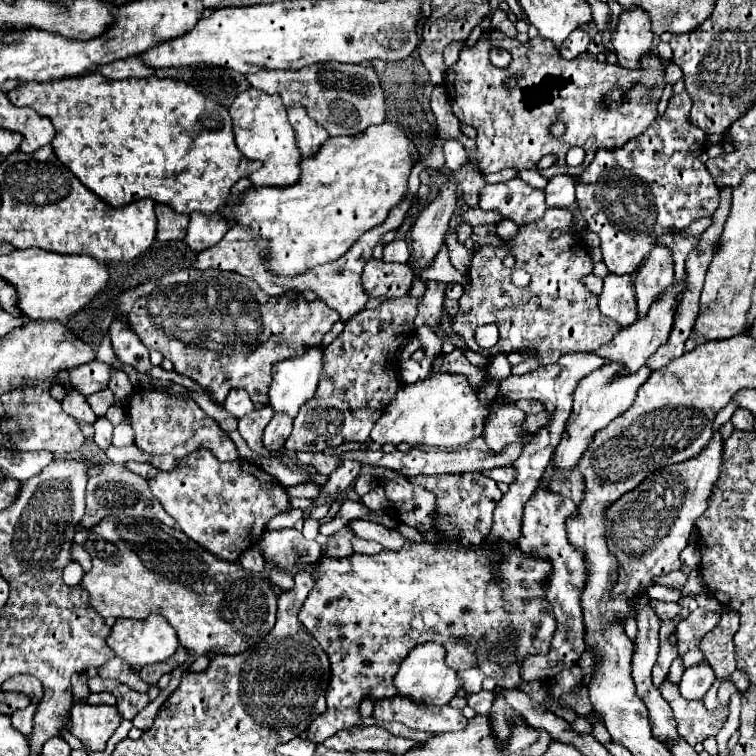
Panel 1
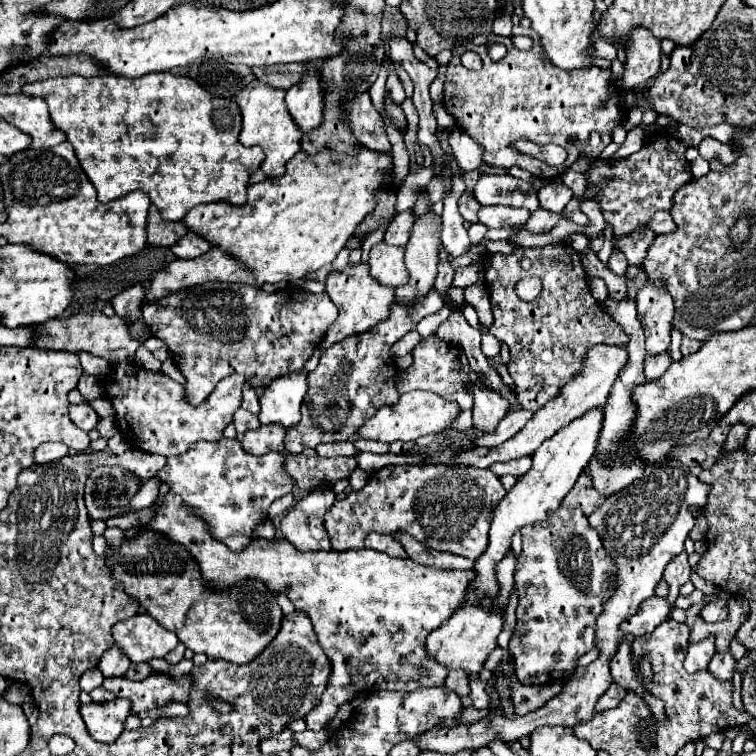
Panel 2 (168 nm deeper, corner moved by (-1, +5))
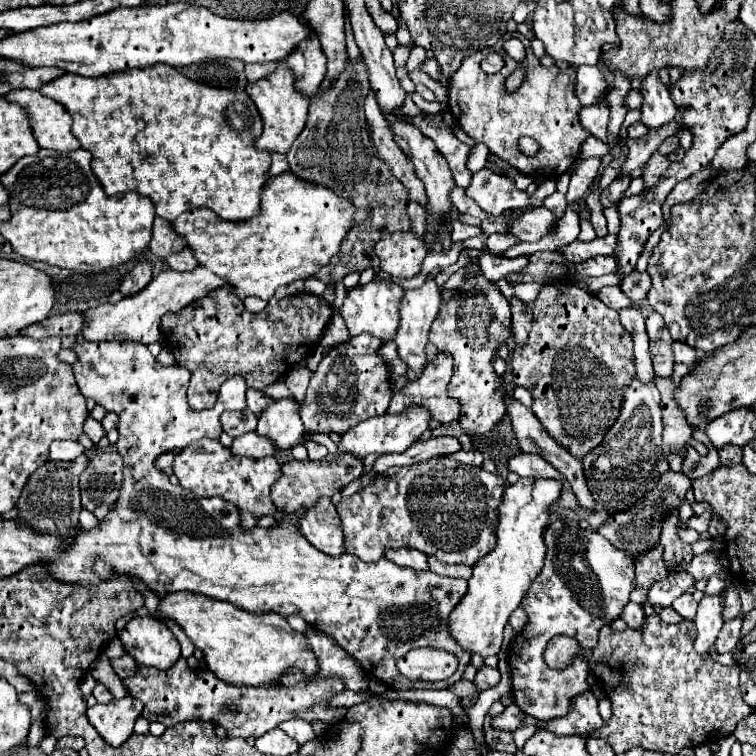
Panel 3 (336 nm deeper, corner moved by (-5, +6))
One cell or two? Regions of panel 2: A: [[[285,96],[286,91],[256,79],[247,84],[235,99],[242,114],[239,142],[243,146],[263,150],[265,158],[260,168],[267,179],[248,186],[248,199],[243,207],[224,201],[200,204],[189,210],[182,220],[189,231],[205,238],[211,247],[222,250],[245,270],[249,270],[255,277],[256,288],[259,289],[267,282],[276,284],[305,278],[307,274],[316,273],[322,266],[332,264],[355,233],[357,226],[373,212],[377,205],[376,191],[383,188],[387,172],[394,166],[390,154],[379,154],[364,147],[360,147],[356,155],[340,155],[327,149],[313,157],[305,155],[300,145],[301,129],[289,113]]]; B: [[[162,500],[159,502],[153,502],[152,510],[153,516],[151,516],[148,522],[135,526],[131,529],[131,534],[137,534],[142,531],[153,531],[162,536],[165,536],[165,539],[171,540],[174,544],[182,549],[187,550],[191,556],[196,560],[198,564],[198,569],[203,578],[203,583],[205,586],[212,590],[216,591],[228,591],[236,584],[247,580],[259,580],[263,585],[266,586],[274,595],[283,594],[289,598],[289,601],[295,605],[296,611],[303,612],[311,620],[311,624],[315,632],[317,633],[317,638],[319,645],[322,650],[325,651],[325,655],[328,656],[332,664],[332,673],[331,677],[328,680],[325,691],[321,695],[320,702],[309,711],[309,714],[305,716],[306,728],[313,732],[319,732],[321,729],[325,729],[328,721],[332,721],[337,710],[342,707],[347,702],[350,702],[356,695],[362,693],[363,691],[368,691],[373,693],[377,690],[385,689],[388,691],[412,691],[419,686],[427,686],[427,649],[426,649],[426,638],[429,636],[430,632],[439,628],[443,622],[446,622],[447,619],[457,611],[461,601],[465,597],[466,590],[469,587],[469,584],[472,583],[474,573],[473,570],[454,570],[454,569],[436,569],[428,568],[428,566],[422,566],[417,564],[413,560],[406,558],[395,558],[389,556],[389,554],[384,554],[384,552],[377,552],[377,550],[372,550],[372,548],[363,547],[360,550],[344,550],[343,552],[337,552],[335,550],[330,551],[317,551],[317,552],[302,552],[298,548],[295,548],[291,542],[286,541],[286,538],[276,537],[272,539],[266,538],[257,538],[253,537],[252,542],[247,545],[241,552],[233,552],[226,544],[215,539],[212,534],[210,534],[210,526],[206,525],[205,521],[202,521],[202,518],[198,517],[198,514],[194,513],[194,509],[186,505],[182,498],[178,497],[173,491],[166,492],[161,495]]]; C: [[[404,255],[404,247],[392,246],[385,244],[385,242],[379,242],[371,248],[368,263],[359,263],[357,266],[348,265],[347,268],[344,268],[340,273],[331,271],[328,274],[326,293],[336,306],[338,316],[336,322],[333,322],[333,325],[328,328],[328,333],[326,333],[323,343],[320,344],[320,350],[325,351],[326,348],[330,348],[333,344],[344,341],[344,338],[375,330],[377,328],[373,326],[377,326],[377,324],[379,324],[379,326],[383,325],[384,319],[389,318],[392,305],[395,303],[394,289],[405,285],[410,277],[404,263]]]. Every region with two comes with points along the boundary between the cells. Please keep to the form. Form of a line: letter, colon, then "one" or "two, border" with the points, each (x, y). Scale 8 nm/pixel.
A: two, border (300, 151), (285, 165), (282, 174), (267, 177)
B: one
C: two, border (368, 263), (369, 273), (375, 280), (394, 288)

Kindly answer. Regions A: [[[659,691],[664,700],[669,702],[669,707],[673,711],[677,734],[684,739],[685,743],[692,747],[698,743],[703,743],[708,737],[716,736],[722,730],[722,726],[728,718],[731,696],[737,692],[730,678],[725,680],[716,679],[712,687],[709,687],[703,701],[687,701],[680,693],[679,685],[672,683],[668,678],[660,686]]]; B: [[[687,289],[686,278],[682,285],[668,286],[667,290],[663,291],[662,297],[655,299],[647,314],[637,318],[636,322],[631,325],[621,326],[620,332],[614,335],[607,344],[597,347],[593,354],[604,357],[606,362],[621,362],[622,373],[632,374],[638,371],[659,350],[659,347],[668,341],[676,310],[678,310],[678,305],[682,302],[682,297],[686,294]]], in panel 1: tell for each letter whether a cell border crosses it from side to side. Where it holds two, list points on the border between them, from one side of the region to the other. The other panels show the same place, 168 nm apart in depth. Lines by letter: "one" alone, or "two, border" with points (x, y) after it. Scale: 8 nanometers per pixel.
A: two, border (703, 701), (703, 705), (708, 709), (728, 706)
B: one

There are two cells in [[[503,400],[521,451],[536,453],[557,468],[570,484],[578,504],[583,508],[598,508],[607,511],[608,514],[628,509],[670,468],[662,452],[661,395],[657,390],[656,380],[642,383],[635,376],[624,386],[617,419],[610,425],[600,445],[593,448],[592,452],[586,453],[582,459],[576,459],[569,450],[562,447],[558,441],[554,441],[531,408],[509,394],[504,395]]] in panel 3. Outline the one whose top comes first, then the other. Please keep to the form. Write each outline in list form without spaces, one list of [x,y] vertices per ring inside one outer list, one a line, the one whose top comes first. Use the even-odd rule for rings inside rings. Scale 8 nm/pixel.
[[[635,376],[622,390],[617,419],[610,425],[605,438],[582,458],[584,476],[598,510],[613,514],[628,509],[670,468],[662,452],[660,402],[656,380],[642,383]]]
[[[509,394],[504,395],[503,400],[506,406],[506,413],[509,413],[511,427],[514,431],[516,441],[519,447],[521,447],[521,451],[536,453],[538,456],[545,458],[545,461],[557,468],[557,471],[560,471],[562,477],[570,484],[570,488],[572,488],[573,494],[576,495],[579,505],[586,509],[596,508],[596,501],[593,500],[584,476],[582,459],[576,459],[572,453],[569,453],[569,450],[562,447],[558,441],[554,441],[553,437],[549,436],[547,429],[535,417],[531,408],[523,405],[523,403],[517,401],[517,399],[514,399]]]

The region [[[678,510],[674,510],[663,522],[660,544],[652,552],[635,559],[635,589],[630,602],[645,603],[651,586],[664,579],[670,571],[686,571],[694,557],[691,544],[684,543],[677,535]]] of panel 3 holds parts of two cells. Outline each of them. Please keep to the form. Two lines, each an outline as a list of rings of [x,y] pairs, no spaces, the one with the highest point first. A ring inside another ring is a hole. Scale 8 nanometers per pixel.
[[[674,510],[663,522],[660,545],[663,547],[663,560],[670,571],[686,571],[694,557],[691,544],[684,543],[677,535],[679,524],[678,510]]]
[[[658,546],[652,552],[646,552],[635,559],[635,589],[630,593],[630,602],[645,603],[651,586],[664,579],[670,570],[663,560],[663,547]]]

